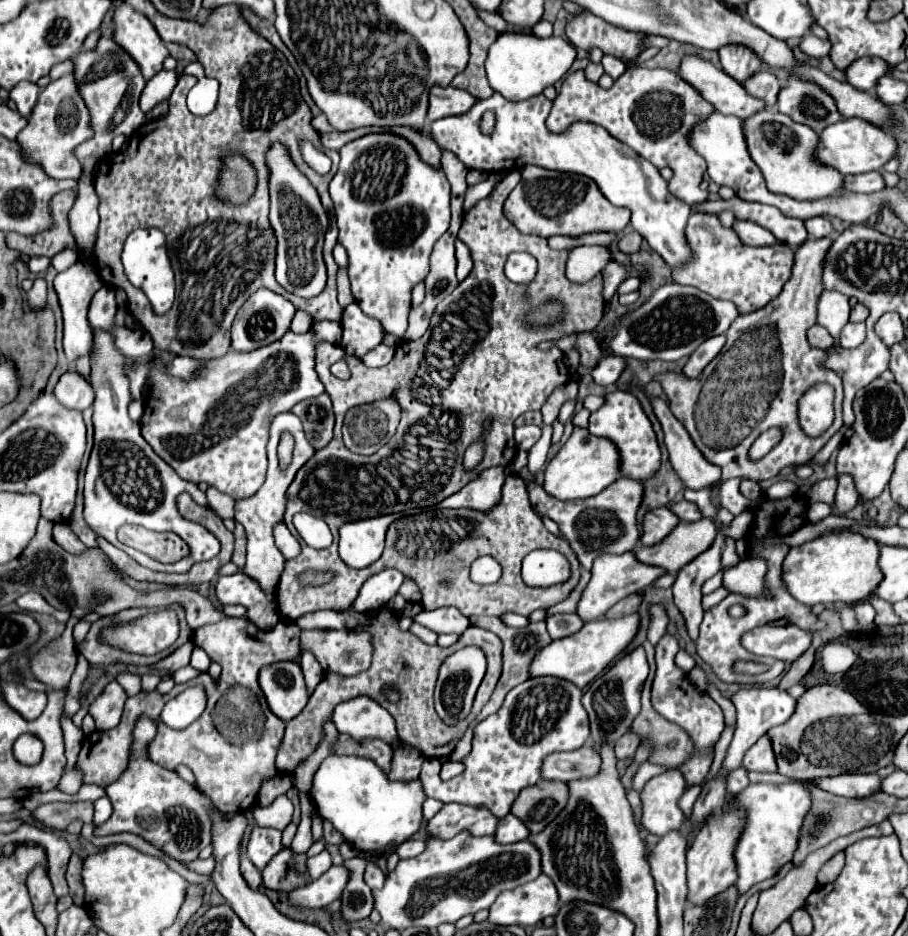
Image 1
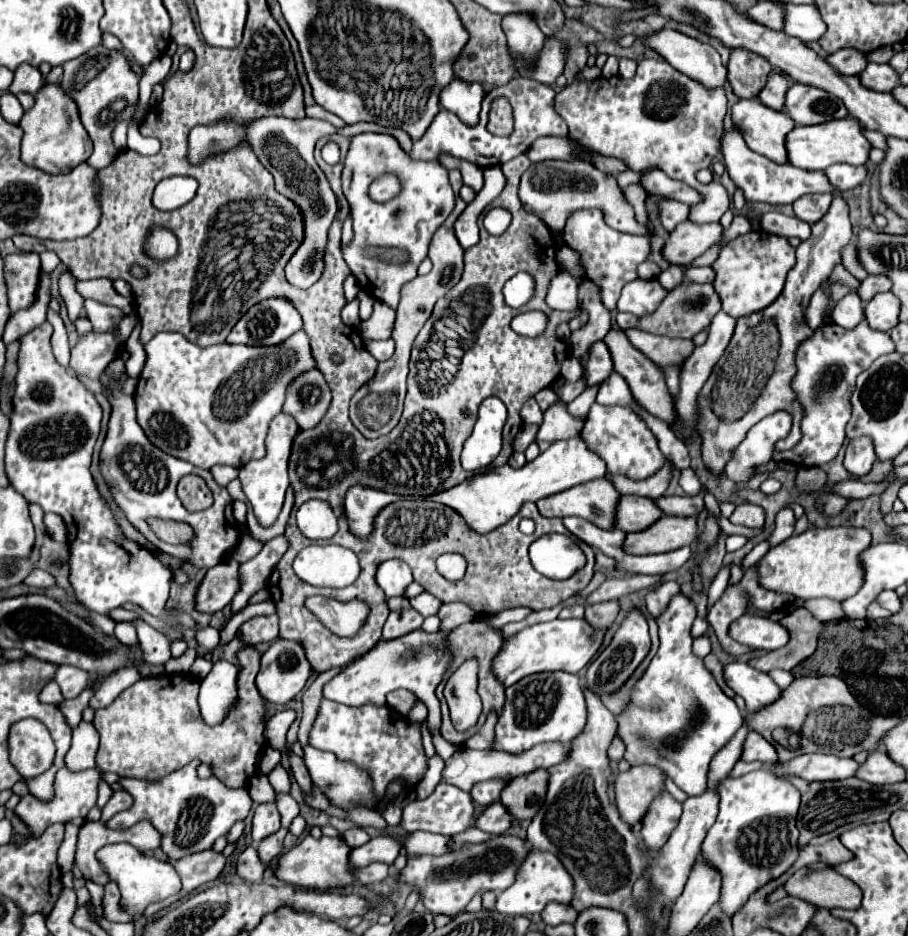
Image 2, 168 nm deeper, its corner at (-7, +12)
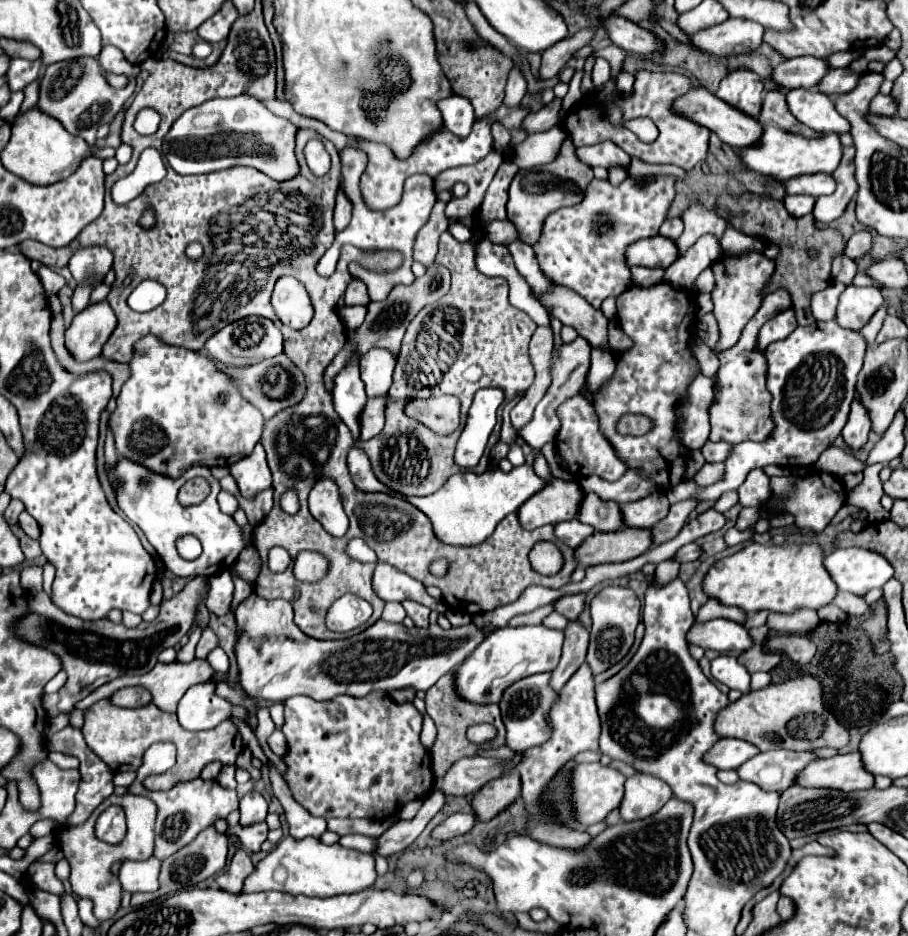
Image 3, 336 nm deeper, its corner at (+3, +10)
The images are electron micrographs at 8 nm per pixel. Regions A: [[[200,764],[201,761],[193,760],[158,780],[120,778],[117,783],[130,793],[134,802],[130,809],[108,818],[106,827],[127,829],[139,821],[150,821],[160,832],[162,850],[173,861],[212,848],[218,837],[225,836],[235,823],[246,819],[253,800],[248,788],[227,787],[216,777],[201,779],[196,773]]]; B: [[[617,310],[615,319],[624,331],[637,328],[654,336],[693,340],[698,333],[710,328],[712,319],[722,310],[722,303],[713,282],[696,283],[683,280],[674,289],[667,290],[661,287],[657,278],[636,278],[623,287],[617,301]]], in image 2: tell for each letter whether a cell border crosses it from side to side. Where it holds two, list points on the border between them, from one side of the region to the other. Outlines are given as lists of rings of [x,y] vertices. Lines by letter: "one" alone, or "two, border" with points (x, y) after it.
A: one
B: two, border (667, 290), (657, 306), (648, 313), (637, 315), (627, 311), (618, 312)

